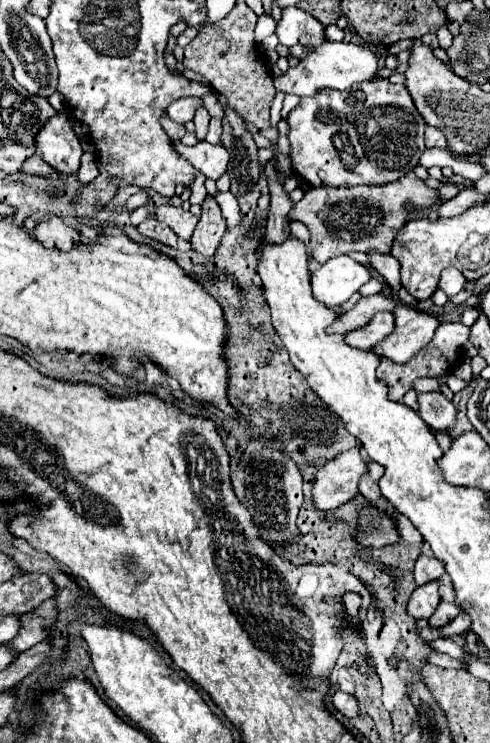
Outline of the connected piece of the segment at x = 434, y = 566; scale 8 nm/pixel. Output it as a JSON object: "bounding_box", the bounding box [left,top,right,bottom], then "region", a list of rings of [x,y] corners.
{"bounding_box":[414,555,444,585],"region":[[[420,555],[414,567],[414,581],[416,585],[426,585],[430,581],[438,581],[444,575],[444,563],[440,563],[436,557]]]}

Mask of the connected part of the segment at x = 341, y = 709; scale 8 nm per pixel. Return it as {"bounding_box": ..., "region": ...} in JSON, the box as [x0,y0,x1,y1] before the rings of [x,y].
{"bounding_box":[332,691,358,719],"region":[[[336,691],[332,695],[332,707],[348,719],[358,717],[358,699],[354,695],[344,693],[344,691]]]}

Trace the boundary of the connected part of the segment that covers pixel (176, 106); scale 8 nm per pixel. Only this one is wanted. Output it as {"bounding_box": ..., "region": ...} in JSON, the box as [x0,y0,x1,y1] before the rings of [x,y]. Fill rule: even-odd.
{"bounding_box":[168,97,202,123],"region":[[[180,97],[176,101],[172,101],[168,105],[168,117],[176,123],[188,123],[194,119],[194,113],[196,109],[202,105],[202,99],[194,99],[194,97]]]}

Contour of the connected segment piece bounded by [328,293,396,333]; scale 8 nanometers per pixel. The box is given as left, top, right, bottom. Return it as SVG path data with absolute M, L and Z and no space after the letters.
M386 293L362 297L350 311L344 311L338 315L338 319L328 327L328 333L346 333L356 327L366 325L378 311L392 311L396 305L396 299L392 299Z

